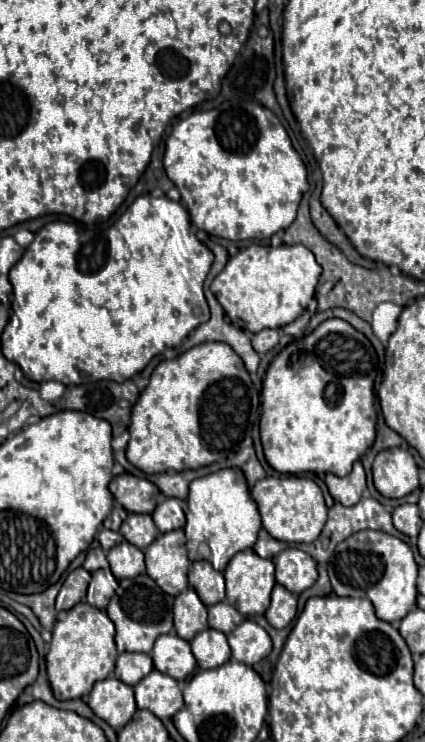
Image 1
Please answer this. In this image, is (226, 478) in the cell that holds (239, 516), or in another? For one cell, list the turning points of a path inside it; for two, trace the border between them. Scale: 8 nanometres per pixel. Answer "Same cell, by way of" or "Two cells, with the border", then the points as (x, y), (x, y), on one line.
Same cell, by way of (229, 497)

